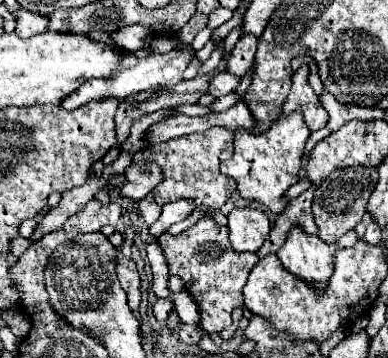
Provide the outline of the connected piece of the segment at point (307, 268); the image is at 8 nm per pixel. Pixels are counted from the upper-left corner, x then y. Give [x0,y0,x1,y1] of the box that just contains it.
[278,227,358,289]

